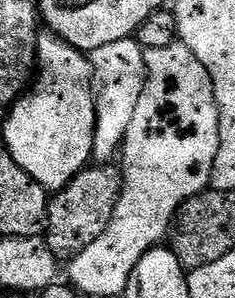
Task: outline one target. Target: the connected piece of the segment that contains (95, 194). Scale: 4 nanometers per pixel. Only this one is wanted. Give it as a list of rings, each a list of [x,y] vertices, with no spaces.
[[[107,162],[95,167],[99,168],[88,166],[82,172],[78,172],[64,188],[58,189],[50,197],[45,239],[56,260],[60,262],[70,262],[86,248],[93,246],[93,242],[97,242],[97,238],[105,234],[109,222],[115,217],[121,187],[120,169]]]

